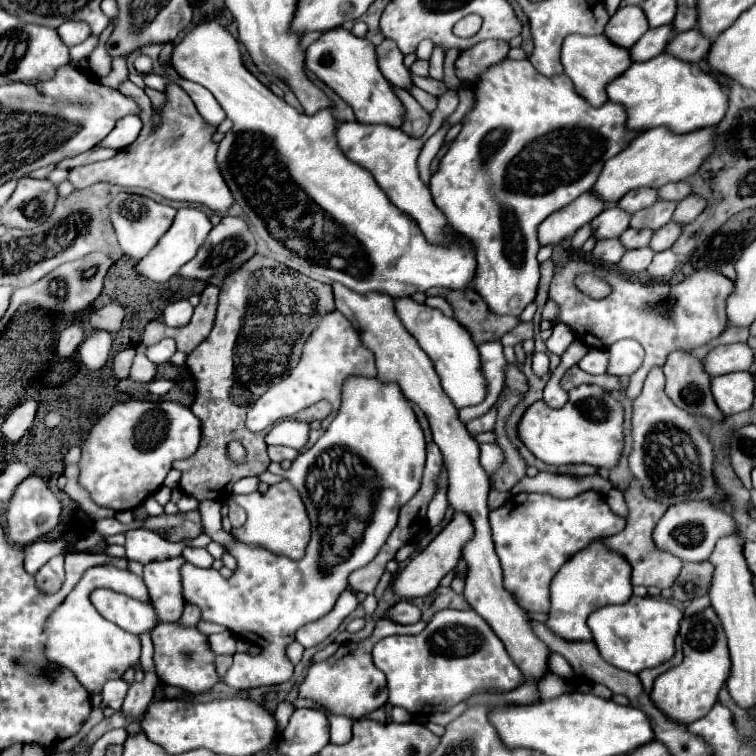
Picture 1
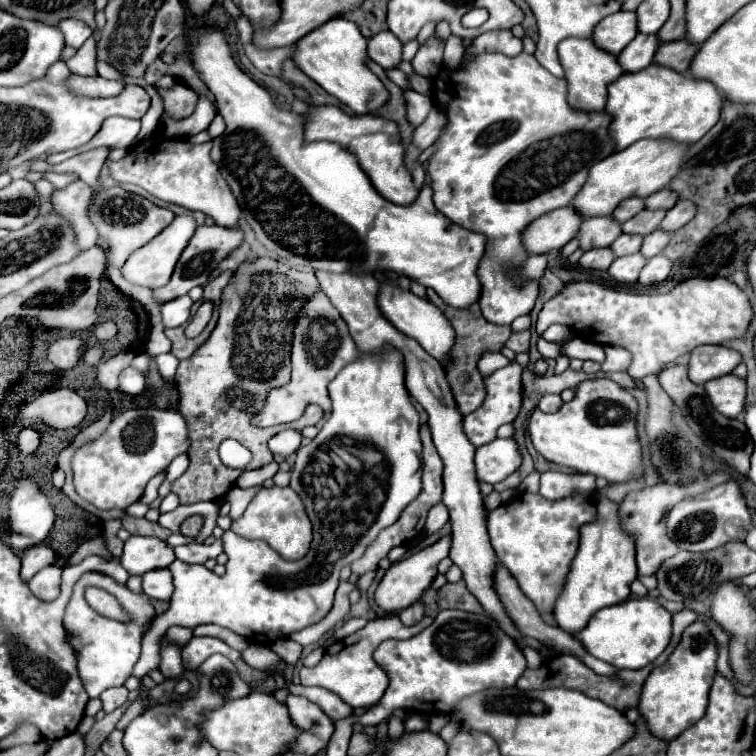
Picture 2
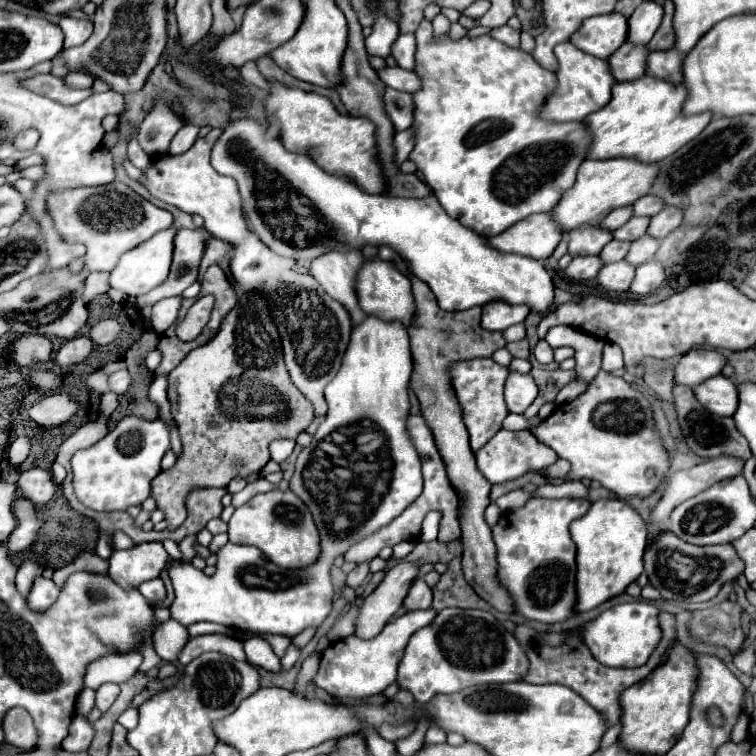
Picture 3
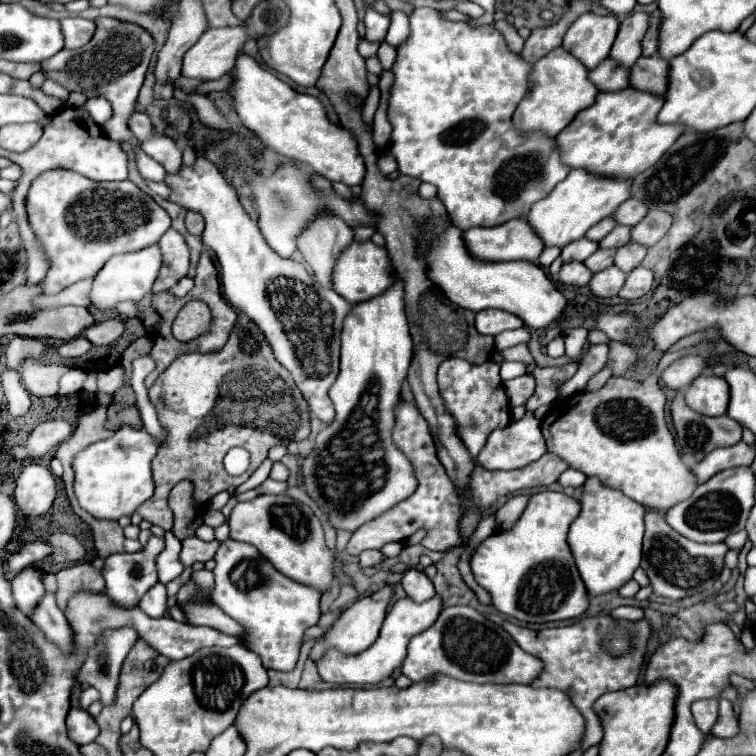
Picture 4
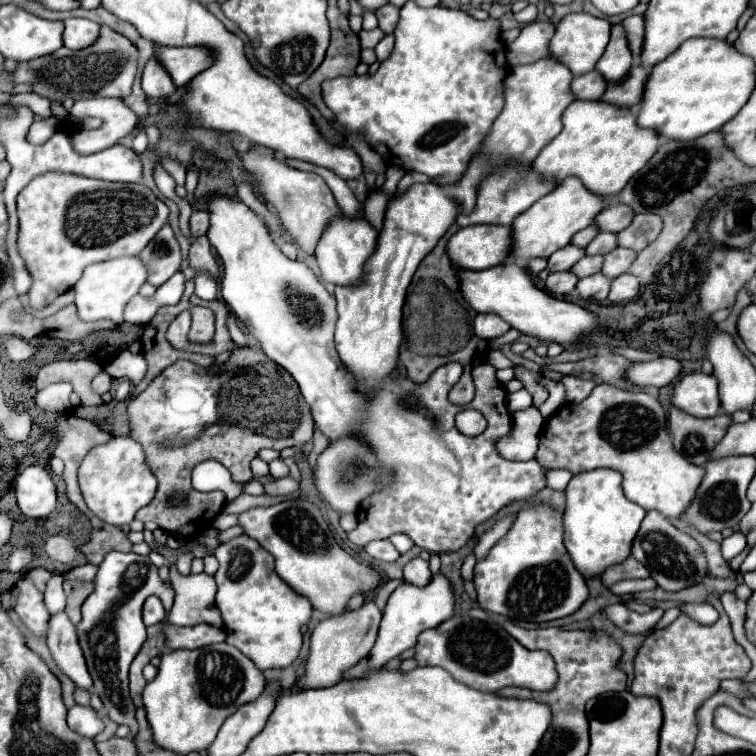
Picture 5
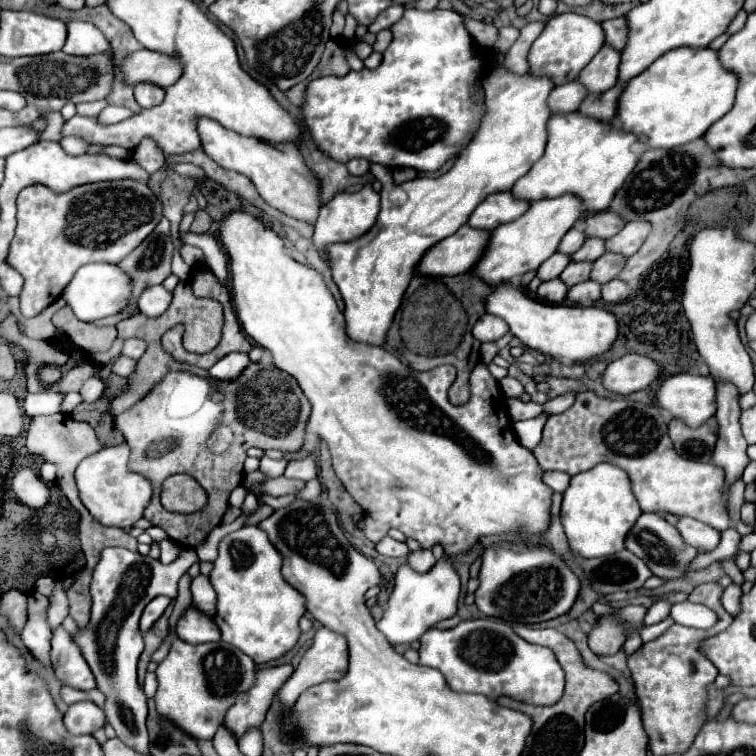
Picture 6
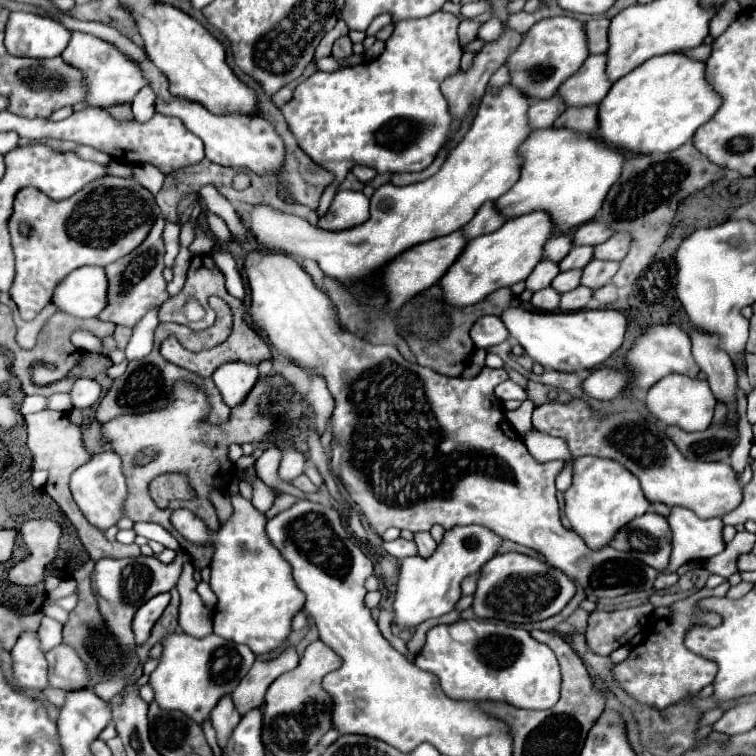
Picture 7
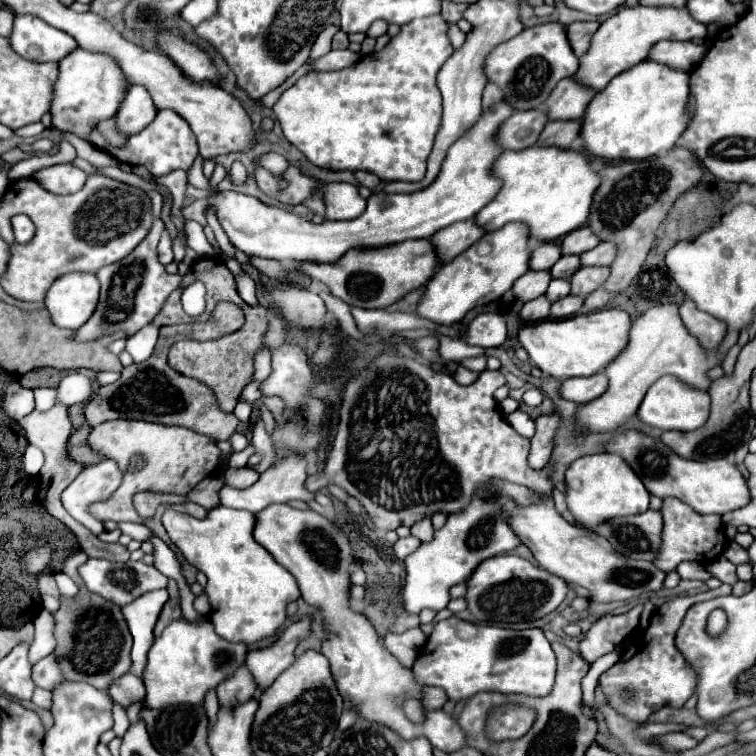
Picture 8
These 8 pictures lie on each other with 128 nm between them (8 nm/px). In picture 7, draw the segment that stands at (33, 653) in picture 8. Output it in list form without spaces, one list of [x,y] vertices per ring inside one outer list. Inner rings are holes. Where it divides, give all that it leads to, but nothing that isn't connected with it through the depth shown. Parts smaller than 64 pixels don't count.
[[[44,616],[42,618],[42,624],[40,624],[40,642],[42,642],[42,648],[48,652],[56,642],[62,642],[62,624],[56,622],[54,618],[48,618]]]

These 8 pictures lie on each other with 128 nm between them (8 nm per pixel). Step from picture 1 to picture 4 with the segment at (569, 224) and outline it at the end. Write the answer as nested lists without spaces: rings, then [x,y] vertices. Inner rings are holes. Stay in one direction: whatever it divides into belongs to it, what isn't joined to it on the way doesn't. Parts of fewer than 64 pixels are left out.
[[[514,218],[494,228],[470,228],[464,232],[466,246],[474,258],[486,262],[502,260],[530,260],[536,262],[546,248],[542,238],[526,222],[526,218]]]

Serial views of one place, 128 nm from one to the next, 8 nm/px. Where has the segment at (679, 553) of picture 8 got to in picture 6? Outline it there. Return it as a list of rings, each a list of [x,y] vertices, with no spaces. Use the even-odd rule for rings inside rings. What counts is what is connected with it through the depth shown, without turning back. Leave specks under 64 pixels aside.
[[[680,518],[680,522],[678,522],[676,528],[684,536],[686,544],[690,544],[694,548],[714,550],[718,546],[718,542],[720,542],[720,532],[716,532],[708,524],[692,520],[692,518]],[[716,538],[718,538],[718,542],[716,542]]]

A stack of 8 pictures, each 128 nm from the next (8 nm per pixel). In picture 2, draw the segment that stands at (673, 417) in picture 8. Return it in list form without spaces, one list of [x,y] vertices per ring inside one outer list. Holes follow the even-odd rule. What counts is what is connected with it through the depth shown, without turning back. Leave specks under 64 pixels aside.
[[[726,374],[722,378],[714,378],[704,384],[708,398],[712,406],[728,416],[736,418],[744,410],[744,400],[746,400],[746,380],[738,378],[734,374]]]

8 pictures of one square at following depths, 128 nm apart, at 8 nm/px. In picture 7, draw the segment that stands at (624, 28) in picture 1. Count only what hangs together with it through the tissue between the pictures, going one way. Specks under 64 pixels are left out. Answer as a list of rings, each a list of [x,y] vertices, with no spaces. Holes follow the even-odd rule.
[[[570,16],[546,18],[534,24],[520,44],[520,48],[508,58],[512,82],[516,88],[524,90],[530,98],[548,98],[554,96],[562,82],[566,82],[572,74],[588,58],[588,38],[586,26]]]

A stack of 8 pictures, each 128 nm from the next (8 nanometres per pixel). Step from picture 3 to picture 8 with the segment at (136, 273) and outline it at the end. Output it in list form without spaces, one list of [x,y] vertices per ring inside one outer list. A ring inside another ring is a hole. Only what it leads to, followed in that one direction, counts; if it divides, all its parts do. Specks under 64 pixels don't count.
[[[72,272],[58,278],[48,294],[46,308],[60,328],[80,328],[96,310],[100,282],[92,272]]]

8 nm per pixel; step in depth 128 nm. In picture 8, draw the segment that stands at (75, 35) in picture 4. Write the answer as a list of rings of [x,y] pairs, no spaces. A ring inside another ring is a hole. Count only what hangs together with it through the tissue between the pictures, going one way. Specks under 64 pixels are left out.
[[[76,46],[60,60],[60,76],[54,86],[54,102],[50,108],[54,128],[86,138],[92,126],[118,112],[128,88],[130,82],[126,80],[116,58]]]

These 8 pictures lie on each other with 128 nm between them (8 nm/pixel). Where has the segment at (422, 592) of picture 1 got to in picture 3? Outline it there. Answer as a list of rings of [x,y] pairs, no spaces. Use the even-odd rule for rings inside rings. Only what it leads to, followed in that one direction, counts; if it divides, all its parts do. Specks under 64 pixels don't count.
[[[400,562],[392,566],[378,588],[362,602],[356,622],[356,636],[372,638],[380,634],[384,624],[402,608],[404,598],[418,576],[420,564]]]

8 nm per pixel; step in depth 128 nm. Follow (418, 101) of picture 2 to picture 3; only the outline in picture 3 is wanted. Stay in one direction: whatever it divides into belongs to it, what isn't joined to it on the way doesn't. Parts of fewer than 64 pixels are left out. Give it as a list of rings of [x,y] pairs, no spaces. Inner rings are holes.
[[[386,90],[386,112],[394,122],[396,130],[408,130],[414,124],[414,102],[412,94],[400,90]]]

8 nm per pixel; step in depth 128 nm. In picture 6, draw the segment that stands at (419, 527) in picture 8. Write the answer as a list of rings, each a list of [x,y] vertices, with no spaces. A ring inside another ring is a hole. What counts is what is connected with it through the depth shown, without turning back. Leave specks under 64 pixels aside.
[[[420,550],[420,552],[412,552],[408,556],[408,566],[416,572],[428,572],[434,566],[434,556],[430,550]]]

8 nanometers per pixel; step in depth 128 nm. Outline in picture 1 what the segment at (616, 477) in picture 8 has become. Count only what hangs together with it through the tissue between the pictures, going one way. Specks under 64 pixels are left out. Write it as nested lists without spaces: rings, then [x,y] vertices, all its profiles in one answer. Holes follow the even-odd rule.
[[[600,540],[592,542],[588,548],[574,554],[552,580],[552,608],[548,612],[546,626],[562,640],[568,642],[590,642],[592,634],[586,624],[588,616],[608,604],[624,604],[632,596],[630,568],[624,564],[622,556],[608,552]]]

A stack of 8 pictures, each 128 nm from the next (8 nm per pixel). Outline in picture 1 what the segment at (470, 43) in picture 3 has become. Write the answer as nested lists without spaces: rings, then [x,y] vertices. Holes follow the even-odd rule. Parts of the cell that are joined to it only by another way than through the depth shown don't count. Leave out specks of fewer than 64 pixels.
[[[502,60],[480,76],[474,110],[464,116],[460,134],[440,160],[438,172],[432,174],[430,190],[448,224],[474,244],[478,262],[474,286],[488,300],[492,312],[520,316],[534,300],[540,278],[536,260],[540,222],[588,192],[604,162],[620,154],[640,134],[626,128],[626,118],[622,104],[608,100],[604,106],[594,108],[580,98],[566,74],[542,76],[528,60]]]

